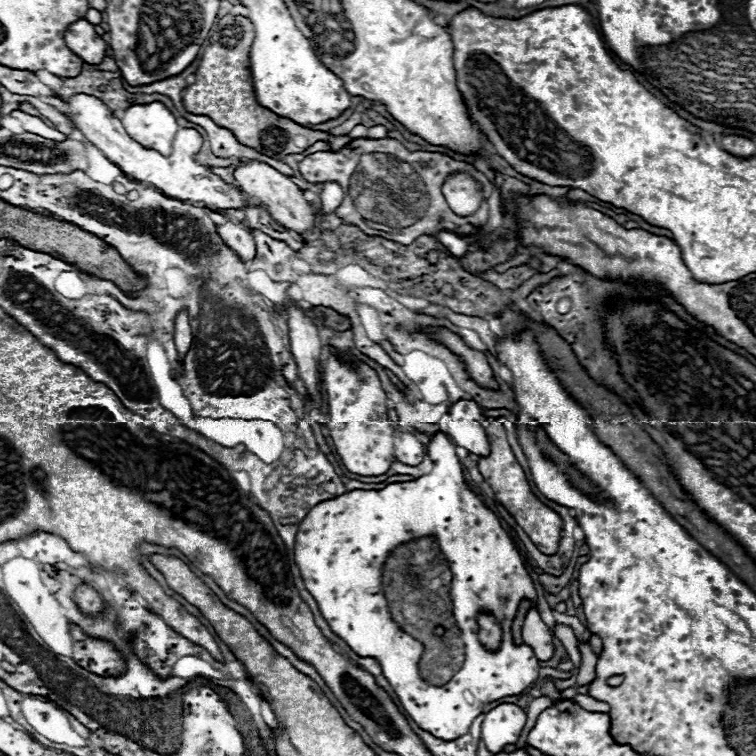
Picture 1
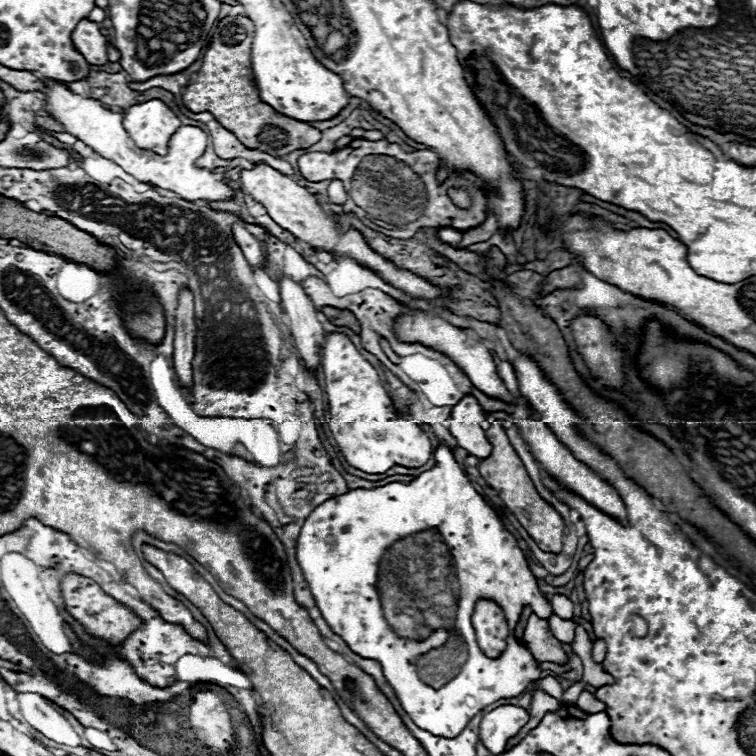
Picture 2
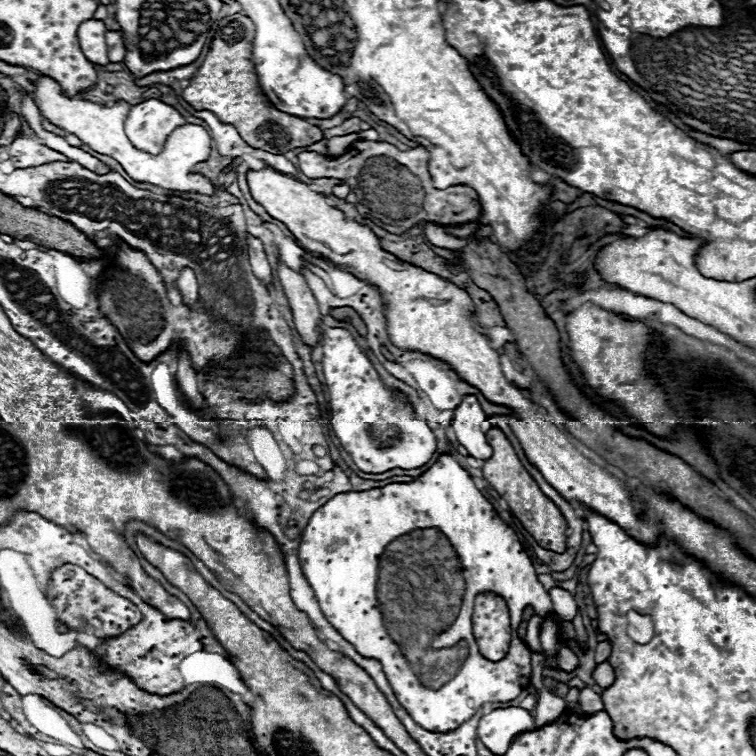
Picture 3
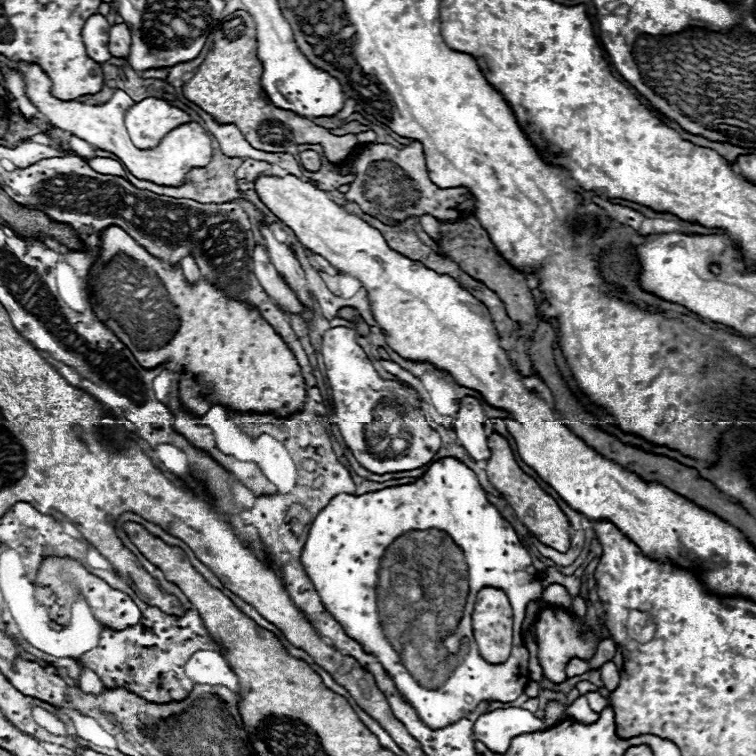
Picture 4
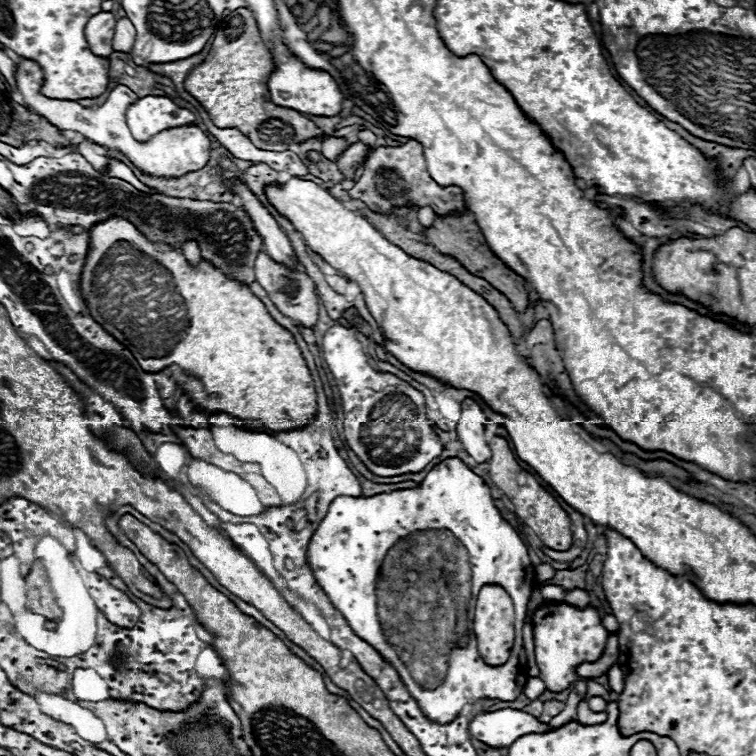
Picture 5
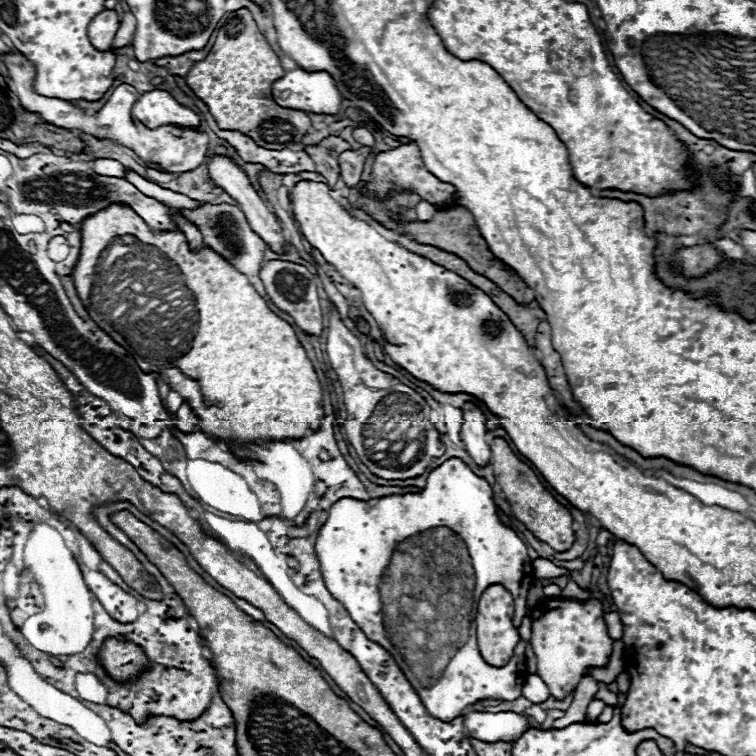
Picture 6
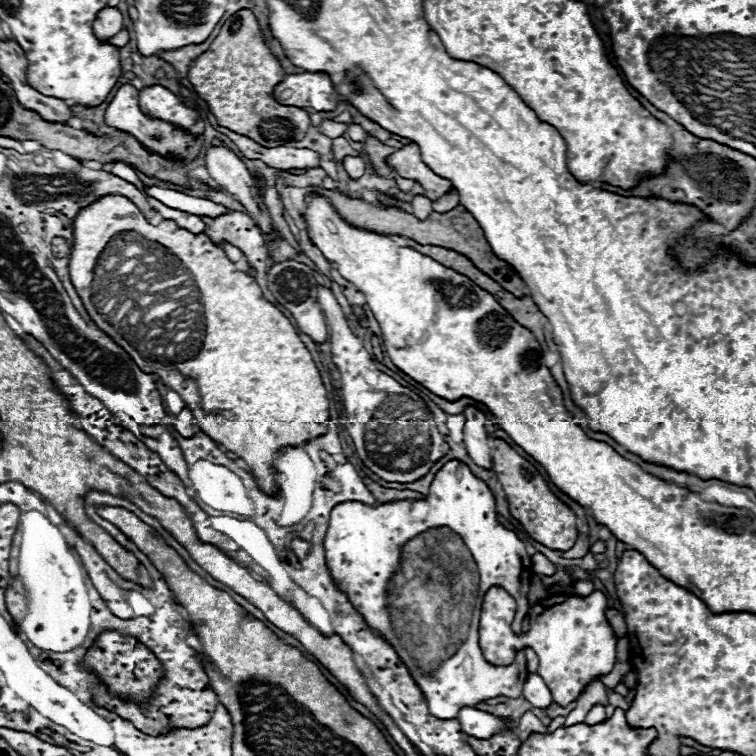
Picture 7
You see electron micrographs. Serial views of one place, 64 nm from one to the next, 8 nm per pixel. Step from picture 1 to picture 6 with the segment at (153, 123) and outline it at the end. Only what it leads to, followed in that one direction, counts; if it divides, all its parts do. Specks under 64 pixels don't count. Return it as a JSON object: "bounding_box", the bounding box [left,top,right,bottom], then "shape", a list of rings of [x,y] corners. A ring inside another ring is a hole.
{"bounding_box":[132,90,200,128],"shape":[[[166,90],[144,92],[136,100],[132,112],[148,128],[156,128],[156,126],[162,126],[162,124],[192,126],[192,128],[200,126],[200,116],[194,110],[190,110],[190,108],[182,106],[180,102],[176,102],[174,96]]]}

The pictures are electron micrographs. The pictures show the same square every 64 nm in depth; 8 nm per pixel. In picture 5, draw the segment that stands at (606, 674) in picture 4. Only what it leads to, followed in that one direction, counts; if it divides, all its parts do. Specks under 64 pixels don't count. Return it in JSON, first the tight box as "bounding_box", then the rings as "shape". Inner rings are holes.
{"bounding_box":[608,666,624,694],"shape":[[[612,666],[612,670],[608,672],[608,682],[610,682],[610,688],[620,694],[624,690],[624,674],[618,666]]]}

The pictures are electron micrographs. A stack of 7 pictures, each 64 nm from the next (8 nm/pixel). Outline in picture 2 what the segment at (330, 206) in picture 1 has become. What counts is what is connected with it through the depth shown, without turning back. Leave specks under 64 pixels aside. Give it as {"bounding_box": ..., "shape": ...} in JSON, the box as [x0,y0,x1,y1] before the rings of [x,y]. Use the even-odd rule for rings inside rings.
{"bounding_box":[328,180,348,204],"shape":[[[332,180],[328,186],[328,200],[334,202],[334,204],[344,204],[348,200],[346,188],[344,188],[342,182],[339,180]]]}

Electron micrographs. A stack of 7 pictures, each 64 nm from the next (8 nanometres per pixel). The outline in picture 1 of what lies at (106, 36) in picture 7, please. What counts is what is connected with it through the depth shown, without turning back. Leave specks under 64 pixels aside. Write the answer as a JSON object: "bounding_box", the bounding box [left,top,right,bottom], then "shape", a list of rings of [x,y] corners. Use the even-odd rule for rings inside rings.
{"bounding_box":[64,18,106,64],"shape":[[[84,18],[68,28],[64,40],[68,48],[78,54],[86,64],[100,64],[106,56],[106,42],[102,40],[102,36],[96,34],[94,24]]]}

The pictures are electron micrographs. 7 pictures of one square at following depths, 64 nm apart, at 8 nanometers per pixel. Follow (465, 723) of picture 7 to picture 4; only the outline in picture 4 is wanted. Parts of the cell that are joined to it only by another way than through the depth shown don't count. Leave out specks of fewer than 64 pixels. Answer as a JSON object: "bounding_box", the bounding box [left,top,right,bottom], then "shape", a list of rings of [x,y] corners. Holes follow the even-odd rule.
{"bounding_box":[474,708,548,754],"shape":[[[500,708],[482,714],[474,722],[474,738],[484,742],[492,752],[504,754],[510,748],[512,738],[528,732],[546,730],[548,726],[532,712],[522,708]]]}

